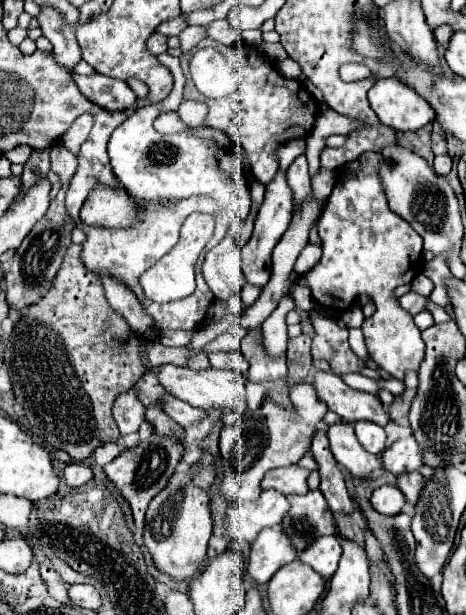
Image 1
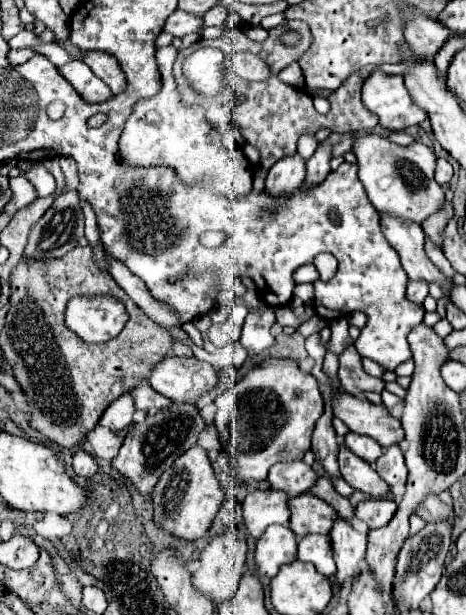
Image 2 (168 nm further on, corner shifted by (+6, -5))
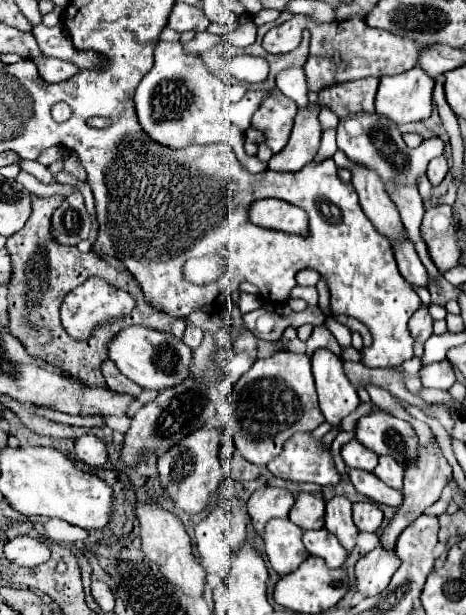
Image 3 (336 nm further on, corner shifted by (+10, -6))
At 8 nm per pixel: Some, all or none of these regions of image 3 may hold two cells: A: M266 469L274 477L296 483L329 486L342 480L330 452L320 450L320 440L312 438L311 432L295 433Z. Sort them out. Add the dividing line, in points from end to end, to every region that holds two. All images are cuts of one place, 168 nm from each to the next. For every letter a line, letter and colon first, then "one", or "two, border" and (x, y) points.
A: one

